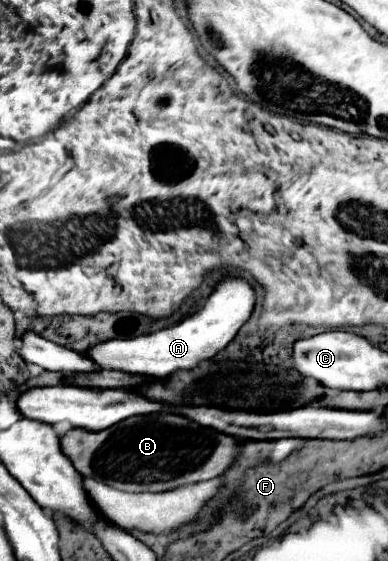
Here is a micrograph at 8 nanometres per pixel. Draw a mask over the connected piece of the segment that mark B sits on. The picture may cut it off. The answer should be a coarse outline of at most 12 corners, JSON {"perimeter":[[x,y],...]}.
{"perimeter":[[173,413],[73,429],[83,477],[163,493],[219,477],[233,437]]}

